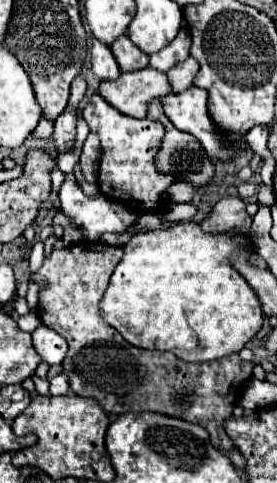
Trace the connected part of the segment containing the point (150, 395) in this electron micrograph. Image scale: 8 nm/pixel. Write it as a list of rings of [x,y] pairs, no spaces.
[[[84,240],[54,250],[32,276],[34,282],[46,282],[46,286],[40,288],[36,310],[42,324],[68,340],[70,350],[62,366],[68,374],[70,388],[78,396],[96,398],[108,414],[160,412],[200,424],[208,430],[214,448],[220,452],[236,450],[224,432],[224,420],[232,416],[238,396],[244,390],[242,386],[252,380],[254,362],[244,362],[238,354],[230,354],[212,362],[192,364],[176,358],[174,352],[142,350],[126,342],[122,334],[100,316],[100,300],[122,256],[124,250],[120,246]]]

